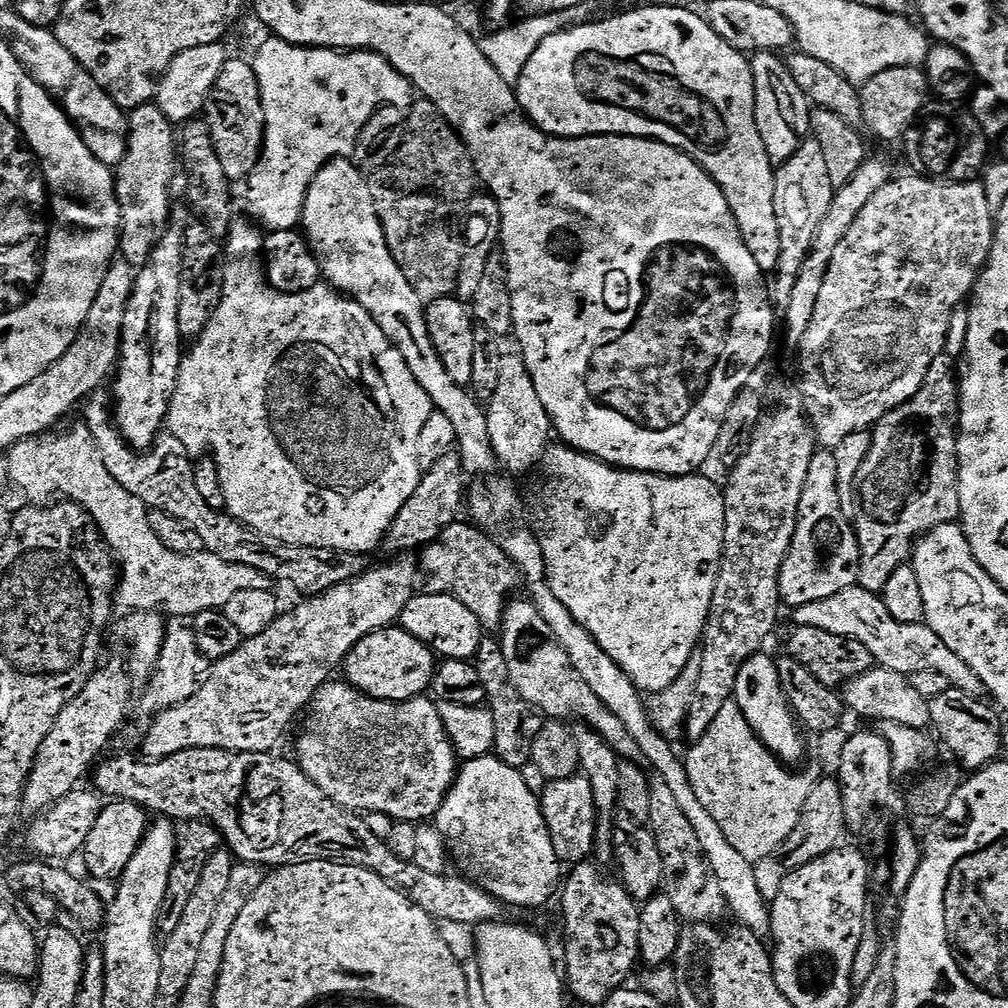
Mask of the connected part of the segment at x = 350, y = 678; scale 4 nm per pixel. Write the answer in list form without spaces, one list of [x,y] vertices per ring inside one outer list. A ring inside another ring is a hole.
[[[399,626],[381,628],[362,638],[350,650],[342,665],[347,683],[375,700],[413,700],[428,691],[438,660],[431,648]]]

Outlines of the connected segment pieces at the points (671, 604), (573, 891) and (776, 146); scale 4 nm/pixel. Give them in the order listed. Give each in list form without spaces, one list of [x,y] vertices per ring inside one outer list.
[[[576,451],[572,455],[572,564],[552,564],[552,560],[544,560],[548,585],[558,602],[570,610],[573,619],[596,639],[596,645],[644,694],[664,692],[666,686],[673,684],[681,672],[689,667],[688,659],[691,656],[693,659],[694,646],[701,643],[704,624],[708,620],[708,607],[712,604],[712,588],[716,584],[716,570],[720,562],[720,542],[724,538],[724,498],[719,487],[715,488],[706,477],[700,475],[656,476],[652,472],[629,472]]]
[[[580,862],[575,865],[576,868],[572,873],[565,875],[563,877],[562,883],[558,888],[558,900],[560,896],[560,912],[564,915],[564,968],[562,964],[562,976],[566,981],[567,991],[576,1000],[581,1000],[584,1004],[596,1004],[596,1006],[603,1005],[604,1001],[612,995],[613,992],[625,987],[628,975],[632,972],[632,967],[638,964],[638,959],[640,957],[640,943],[638,942],[638,930],[640,929],[640,910],[641,905],[638,901],[632,897],[624,889],[623,884],[620,883],[619,879],[607,876],[600,868],[595,868],[592,862]]]
[[[775,52],[753,53],[751,59],[748,60],[748,71],[752,74],[752,113],[756,119],[756,129],[760,135],[759,145],[763,155],[765,157],[768,155],[770,159],[776,160],[775,162],[789,160],[796,152],[802,139],[801,133],[796,133],[796,104],[792,101],[792,96],[794,97],[792,76],[789,75],[781,57]]]

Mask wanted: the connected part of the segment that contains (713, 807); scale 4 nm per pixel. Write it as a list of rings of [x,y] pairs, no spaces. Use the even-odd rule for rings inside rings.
[[[725,702],[715,712],[716,717],[707,725],[707,732],[692,744],[693,748],[686,755],[688,781],[698,796],[698,802],[702,802],[714,822],[718,822],[730,846],[738,850],[742,858],[755,862],[772,855],[796,829],[797,816],[802,808],[800,784],[752,733],[751,726],[744,721],[735,703]]]

